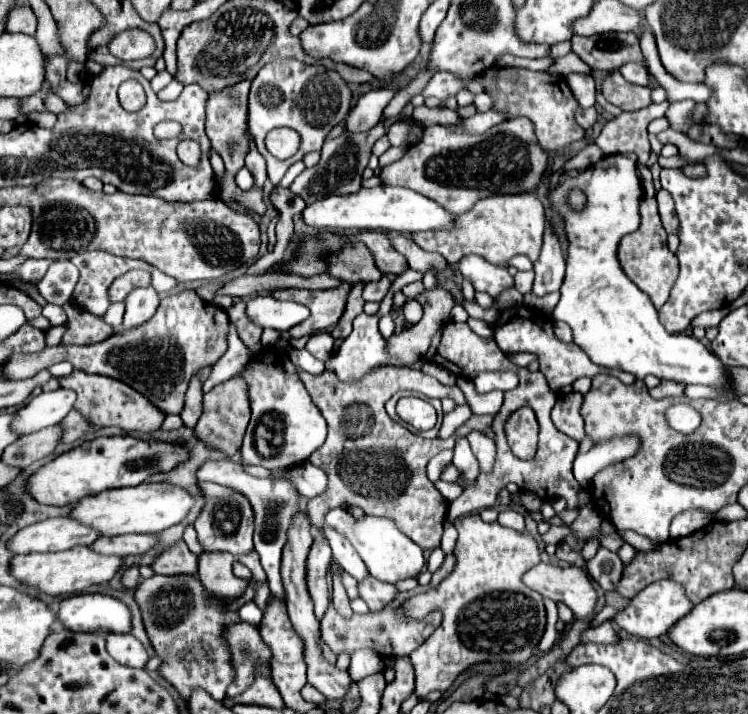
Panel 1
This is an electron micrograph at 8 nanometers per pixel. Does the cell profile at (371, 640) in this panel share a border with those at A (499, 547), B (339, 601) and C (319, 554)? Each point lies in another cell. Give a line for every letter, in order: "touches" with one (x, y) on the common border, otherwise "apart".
A: touches (421, 619)
B: touches (341, 614)
C: touches (324, 612)

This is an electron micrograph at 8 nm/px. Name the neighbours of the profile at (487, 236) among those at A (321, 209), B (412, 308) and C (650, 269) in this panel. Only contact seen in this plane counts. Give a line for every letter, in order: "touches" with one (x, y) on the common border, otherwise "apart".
A: touches (434, 228)
B: apart
C: apart

